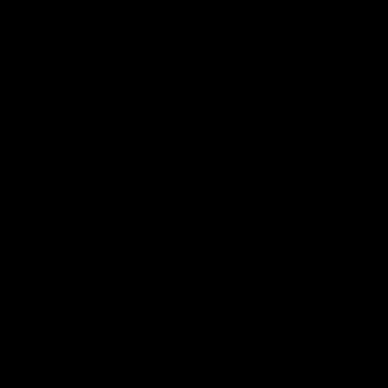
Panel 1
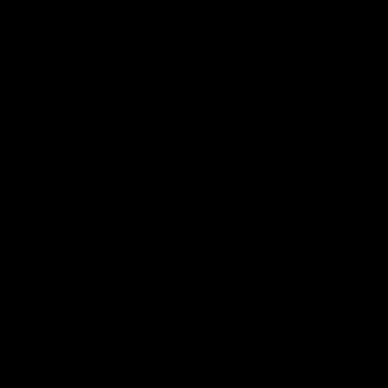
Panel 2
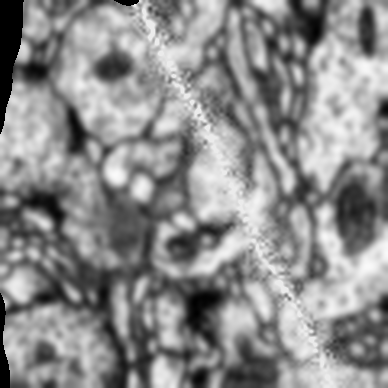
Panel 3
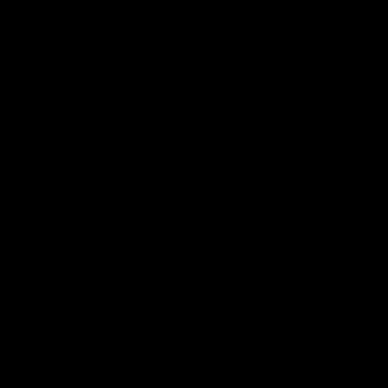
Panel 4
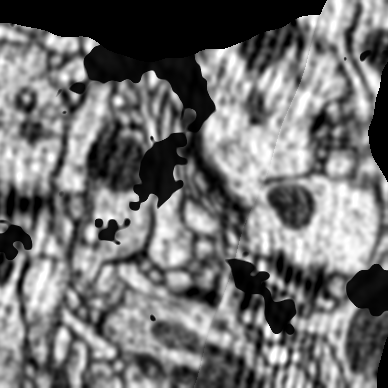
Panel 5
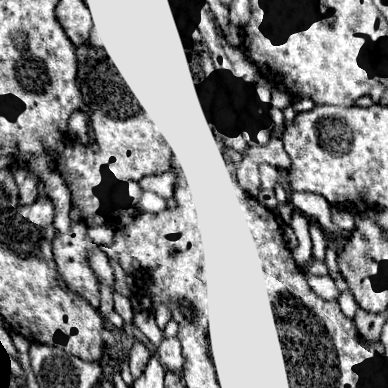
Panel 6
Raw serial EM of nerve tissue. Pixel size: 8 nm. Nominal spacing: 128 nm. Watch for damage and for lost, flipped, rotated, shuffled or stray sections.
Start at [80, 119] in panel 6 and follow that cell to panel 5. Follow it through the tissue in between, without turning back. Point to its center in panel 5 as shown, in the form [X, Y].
[77, 207]

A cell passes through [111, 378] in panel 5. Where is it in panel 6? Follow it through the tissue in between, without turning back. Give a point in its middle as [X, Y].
[170, 352]

